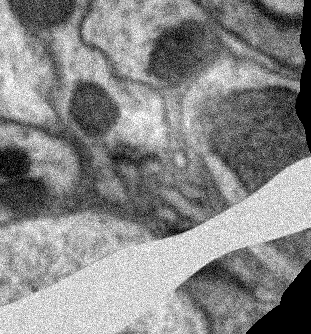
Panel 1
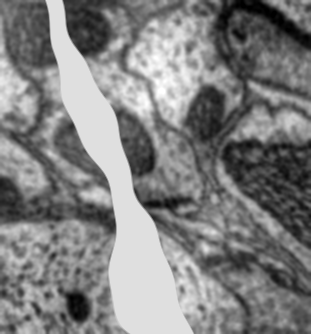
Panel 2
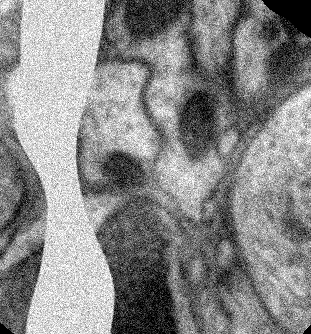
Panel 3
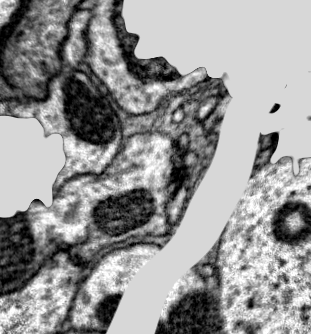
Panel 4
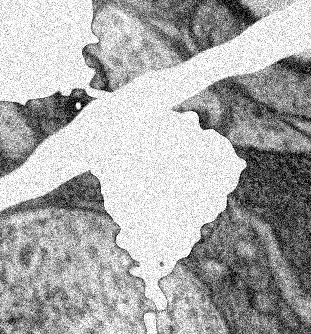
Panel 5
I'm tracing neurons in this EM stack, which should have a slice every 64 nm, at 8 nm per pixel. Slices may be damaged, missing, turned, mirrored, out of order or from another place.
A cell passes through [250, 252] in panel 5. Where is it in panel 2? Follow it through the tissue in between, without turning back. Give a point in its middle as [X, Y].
[241, 231]

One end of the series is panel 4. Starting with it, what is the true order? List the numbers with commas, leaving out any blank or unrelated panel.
4, 1, 2, 3, 5

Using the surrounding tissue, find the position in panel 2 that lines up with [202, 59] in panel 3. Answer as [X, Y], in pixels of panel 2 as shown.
[37, 111]

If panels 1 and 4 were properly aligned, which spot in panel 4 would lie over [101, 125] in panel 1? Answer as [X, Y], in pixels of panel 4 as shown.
[145, 208]

